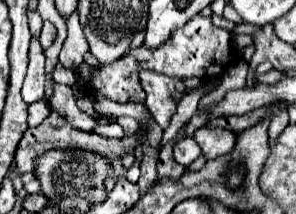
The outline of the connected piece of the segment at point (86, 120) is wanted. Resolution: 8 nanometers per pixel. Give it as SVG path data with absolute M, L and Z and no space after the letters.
M53 82L53 92L49 96L49 108L61 114L61 118L69 122L71 126L75 126L77 130L91 132L95 128L95 120L77 108L71 88L65 84Z

